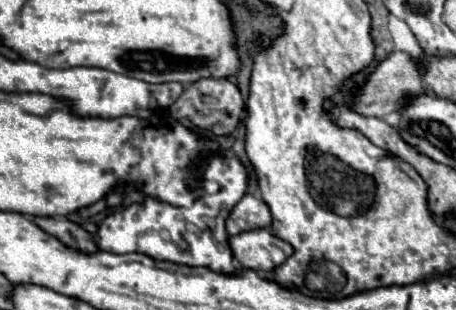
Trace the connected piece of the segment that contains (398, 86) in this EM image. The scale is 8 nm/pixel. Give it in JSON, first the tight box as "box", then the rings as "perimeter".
{"box":[349,52,427,133],"perimeter":[[[391,52],[385,60],[381,60],[375,70],[367,76],[367,82],[355,90],[349,92],[351,96],[351,104],[349,108],[357,114],[363,114],[363,116],[372,116],[367,118],[381,118],[385,124],[393,126],[398,133],[399,120],[401,118],[401,112],[403,112],[403,94],[421,94],[421,92],[427,92],[421,78],[419,78],[419,72],[417,72],[417,62],[415,58],[411,58],[409,54],[405,52]]]}

